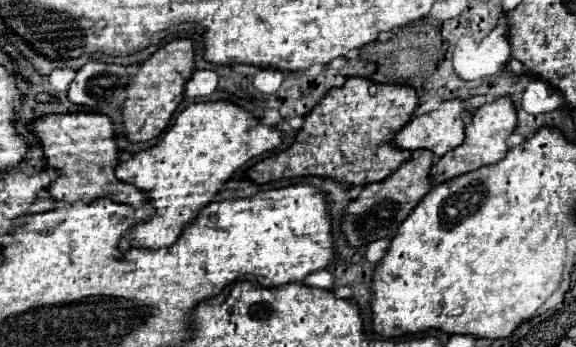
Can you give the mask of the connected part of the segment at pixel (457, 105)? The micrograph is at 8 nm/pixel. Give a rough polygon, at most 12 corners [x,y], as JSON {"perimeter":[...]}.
{"perimeter":[[464,98],[412,118],[394,144],[436,156],[464,142]]}

